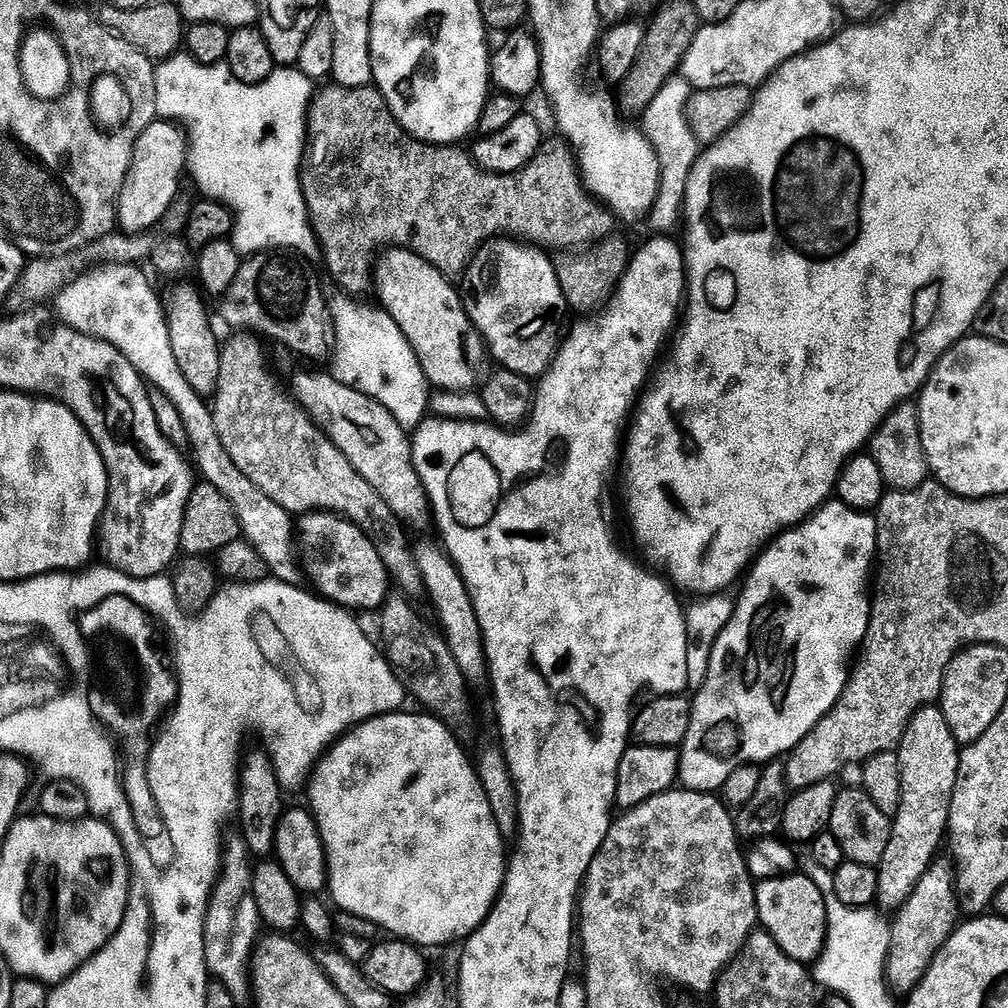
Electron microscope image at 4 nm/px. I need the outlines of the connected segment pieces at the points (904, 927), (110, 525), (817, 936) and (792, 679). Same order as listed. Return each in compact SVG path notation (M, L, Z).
M943 858L933 861L927 874L919 880L918 886L907 902L900 906L896 915L898 918L894 920L894 934L897 942L889 958L887 978L893 989L910 992L920 983L933 958L959 927L962 917L955 866Z
M164 446L166 496L164 498L132 498L132 508L111 513L102 528L102 542L108 546L107 563L127 572L129 576L150 577L167 573L168 567L181 555L180 539L187 504L190 502L194 479L192 468L183 460L185 453Z
M789 874L787 876L775 876L773 880L759 881L756 889L756 905L760 910L759 923L767 935L782 946L782 950L790 958L794 958L799 964L805 966L816 962L821 956L828 936L828 904L825 900L823 890L820 889L812 880L811 875L796 876Z
M829 502L812 513L803 524L797 524L791 530L785 530L769 543L768 547L761 551L755 564L747 575L748 586L744 590L744 598L739 599L735 607L735 614L728 627L717 638L716 648L724 648L724 657L711 669L707 683L699 689L700 697L695 697L692 713L692 733L685 738L682 745L684 753L680 756L680 780L689 792L719 793L725 787L728 779L744 765L759 765L762 760L775 761L775 756L783 752L791 753L806 737L822 722L836 704L843 699L848 691L850 681L850 664L848 659L852 652L859 653L862 645L870 635L870 629L874 624L874 600L868 596L868 579L872 576L872 563L876 560L876 547L882 544L882 528L876 525L875 515L859 508L851 508L849 504Z

